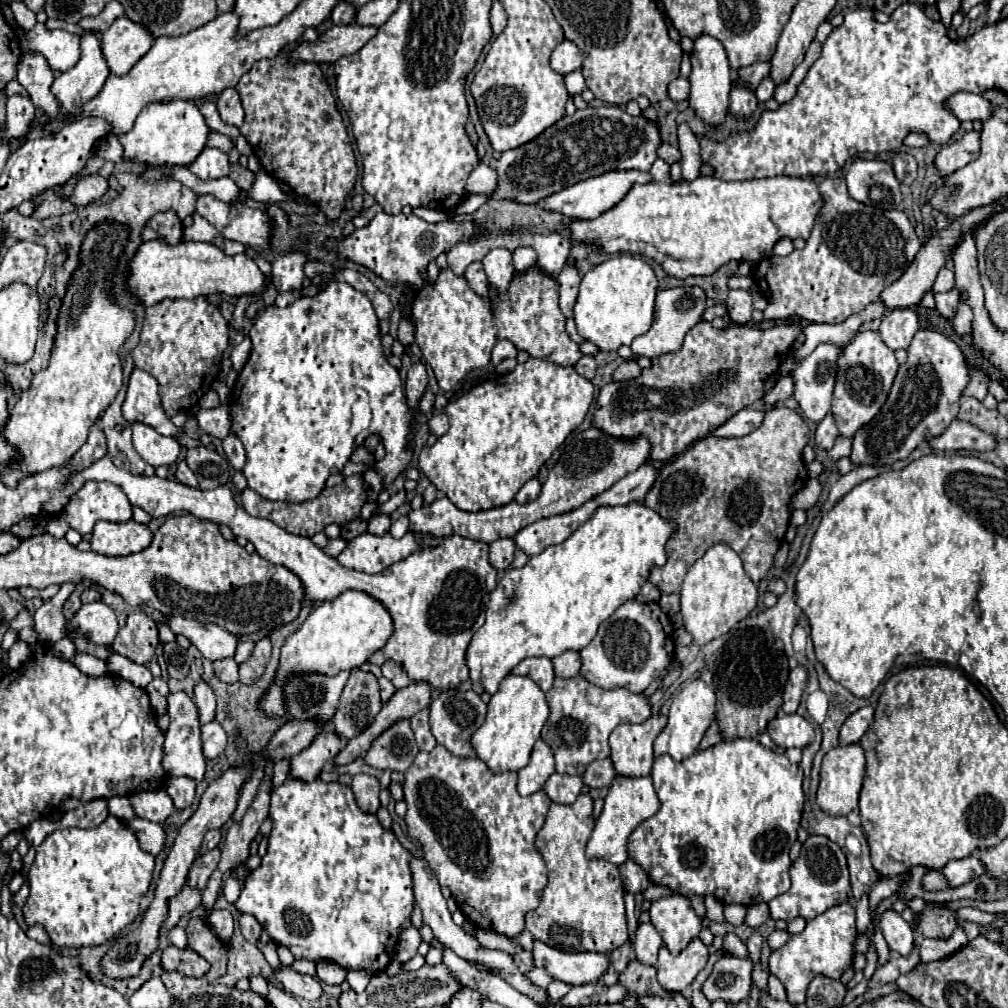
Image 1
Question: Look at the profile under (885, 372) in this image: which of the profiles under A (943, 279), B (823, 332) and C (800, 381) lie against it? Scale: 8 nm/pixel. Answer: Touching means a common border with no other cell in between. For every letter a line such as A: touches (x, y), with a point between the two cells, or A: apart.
A: apart
B: touches (853, 336)
C: touches (835, 378)

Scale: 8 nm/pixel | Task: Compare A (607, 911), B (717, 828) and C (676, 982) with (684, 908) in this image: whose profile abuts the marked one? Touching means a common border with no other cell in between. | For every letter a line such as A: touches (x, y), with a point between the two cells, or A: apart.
A: apart
B: touches (681, 893)
C: touches (681, 950)

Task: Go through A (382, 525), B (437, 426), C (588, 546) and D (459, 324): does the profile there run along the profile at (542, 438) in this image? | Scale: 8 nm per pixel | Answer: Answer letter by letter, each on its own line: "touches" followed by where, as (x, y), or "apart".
A: apart
B: touches (448, 424)
C: apart
D: touches (551, 361)

